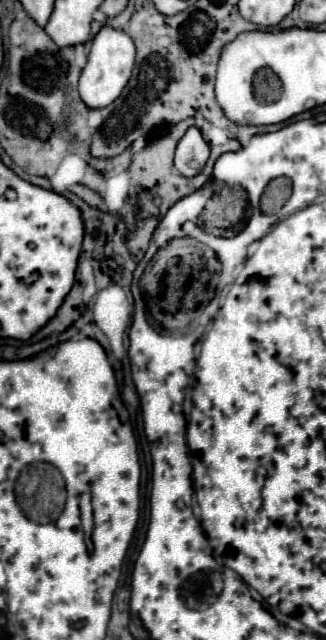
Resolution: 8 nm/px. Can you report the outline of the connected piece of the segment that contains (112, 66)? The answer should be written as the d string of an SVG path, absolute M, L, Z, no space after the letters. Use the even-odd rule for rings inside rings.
M103 26L99 30L99 34L93 38L91 52L87 58L87 66L83 68L81 78L79 78L79 96L85 102L85 106L87 108L105 108L111 102L115 102L131 78L133 64L135 64L133 40L123 30Z

